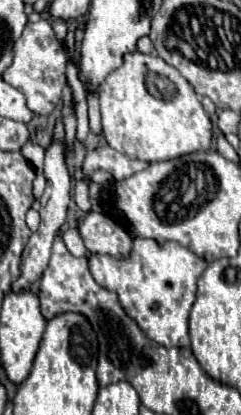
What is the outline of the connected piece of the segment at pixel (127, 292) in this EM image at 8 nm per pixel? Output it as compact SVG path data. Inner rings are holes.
M131 228L127 232L133 238L133 248L125 258L89 254L89 270L95 282L119 296L127 316L139 324L151 342L165 348L189 348L189 312L197 296L197 280L207 262L177 242L157 244L157 240L133 236Z

